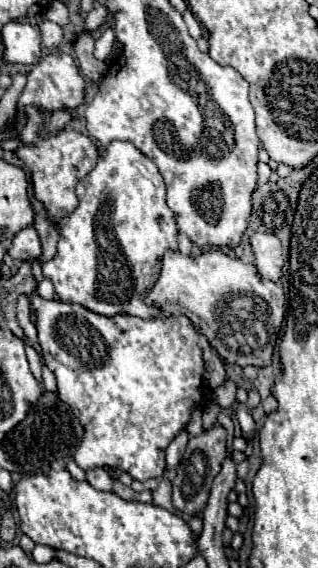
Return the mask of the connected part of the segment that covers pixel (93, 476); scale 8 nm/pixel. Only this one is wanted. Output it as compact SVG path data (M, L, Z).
M93 468L93 470L89 470L89 472L87 472L87 482L89 482L93 488L97 488L97 490L111 490L111 486L113 486L113 478L111 478L109 472L103 470L103 468Z

